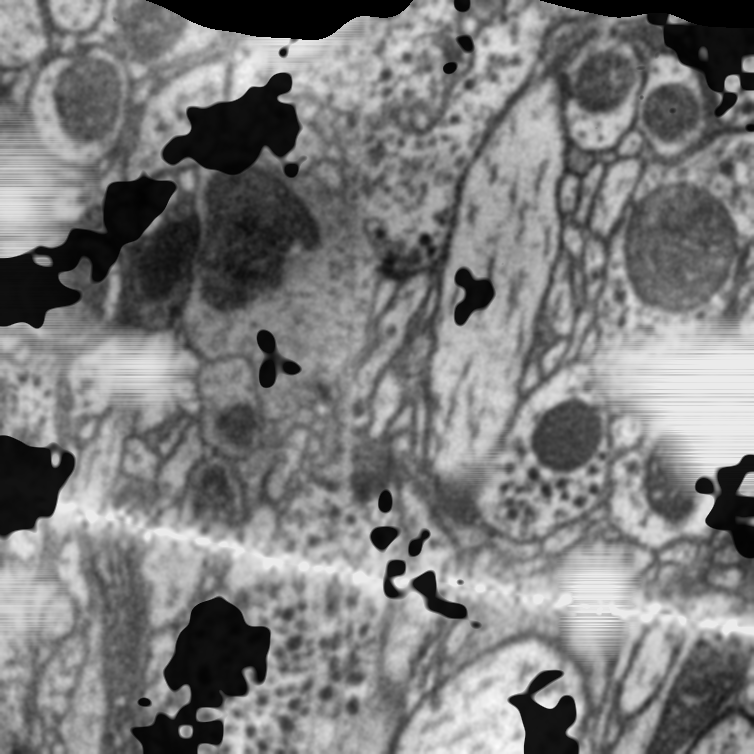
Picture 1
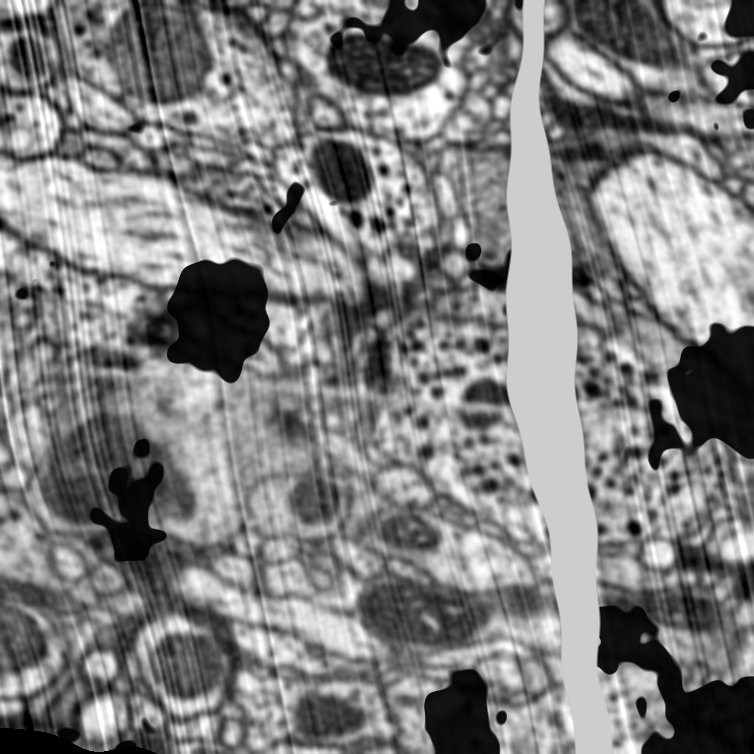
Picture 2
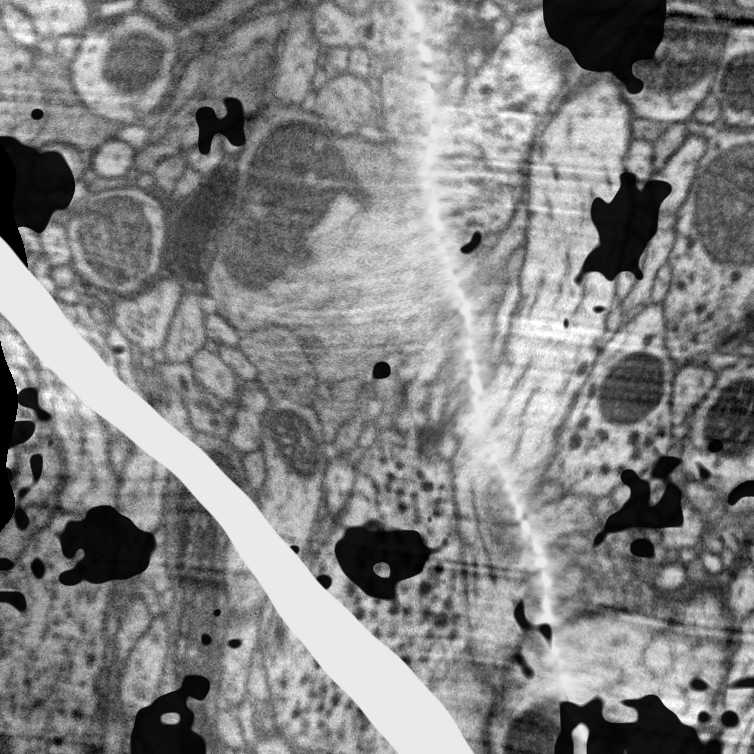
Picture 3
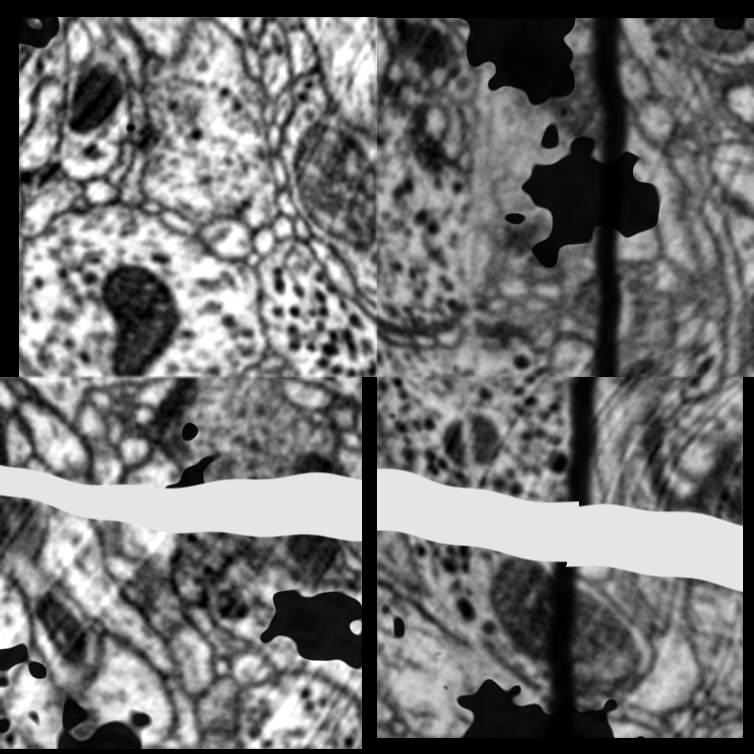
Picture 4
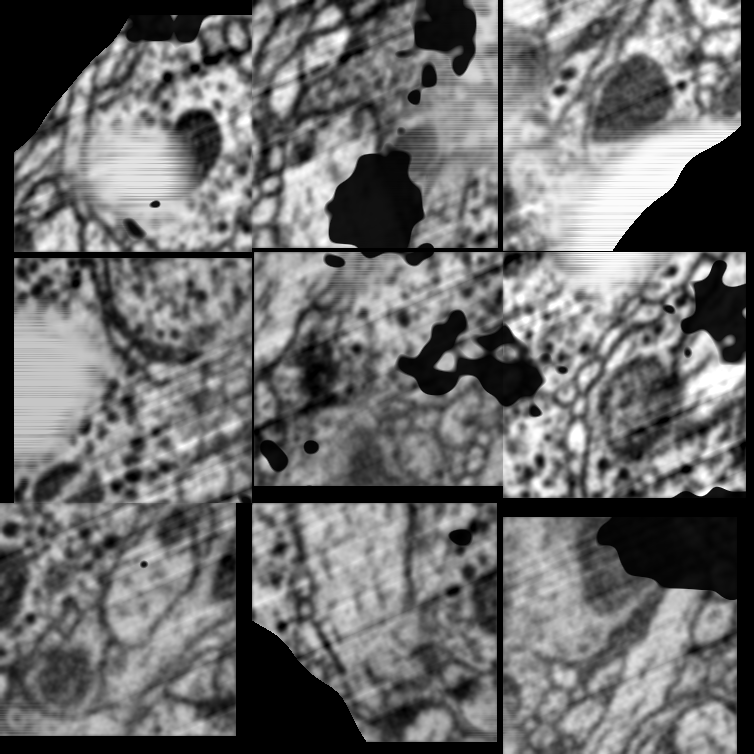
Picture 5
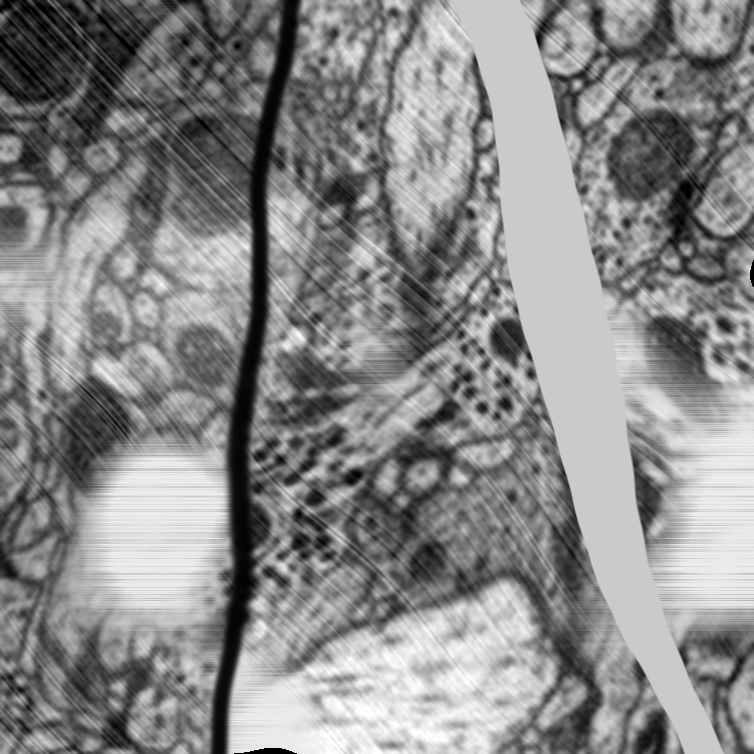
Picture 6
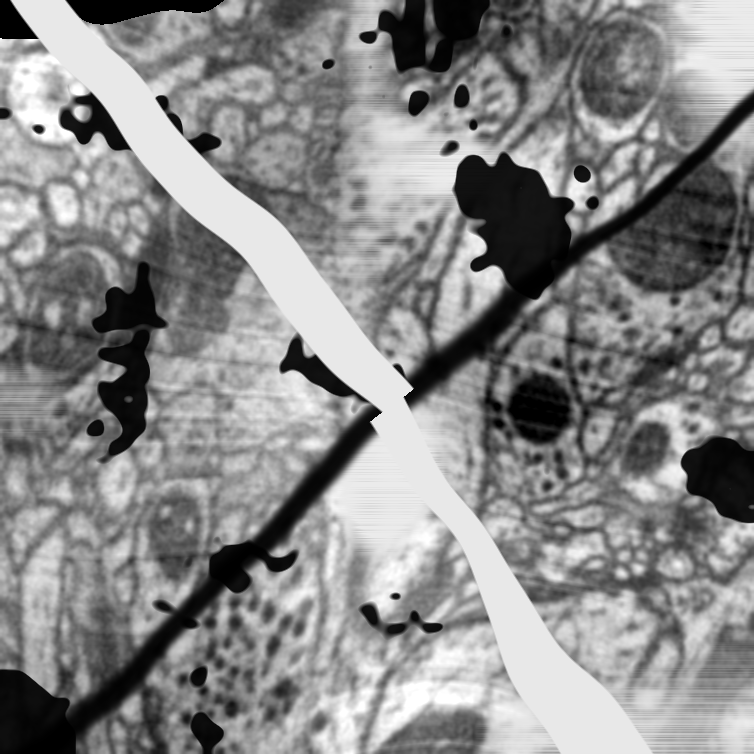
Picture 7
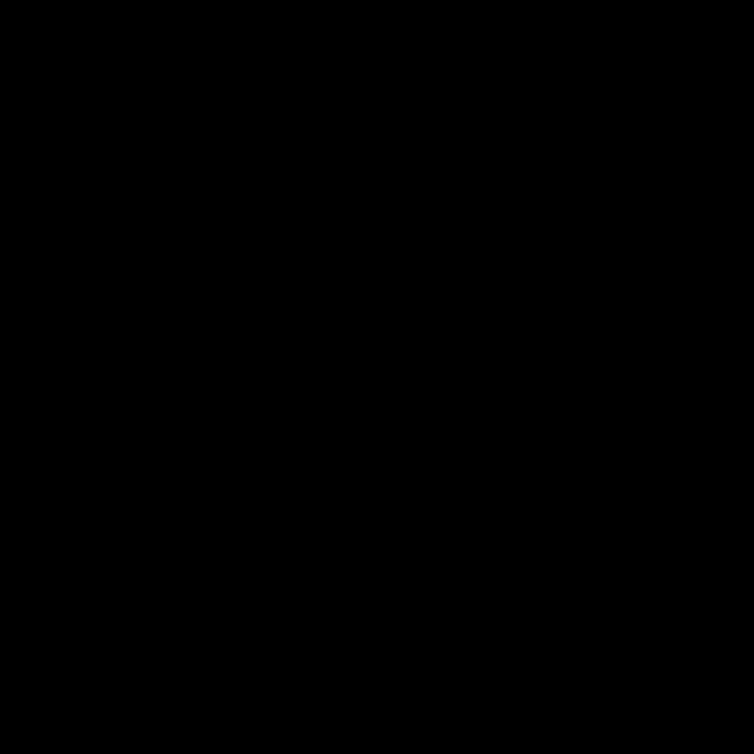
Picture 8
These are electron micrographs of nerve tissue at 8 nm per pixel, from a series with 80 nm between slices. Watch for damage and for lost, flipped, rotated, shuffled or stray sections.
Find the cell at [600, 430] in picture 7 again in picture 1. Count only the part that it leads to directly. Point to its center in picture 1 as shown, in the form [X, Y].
[625, 432]

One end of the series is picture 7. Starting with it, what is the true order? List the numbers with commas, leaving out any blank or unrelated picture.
7, 3, 1, 2, 6, 5, 4

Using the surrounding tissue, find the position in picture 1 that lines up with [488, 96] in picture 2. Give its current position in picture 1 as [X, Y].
[650, 575]

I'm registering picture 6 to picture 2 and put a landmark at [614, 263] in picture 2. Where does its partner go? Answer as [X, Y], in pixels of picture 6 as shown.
[422, 588]

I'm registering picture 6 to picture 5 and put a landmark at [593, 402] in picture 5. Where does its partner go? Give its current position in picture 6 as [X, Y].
[487, 265]

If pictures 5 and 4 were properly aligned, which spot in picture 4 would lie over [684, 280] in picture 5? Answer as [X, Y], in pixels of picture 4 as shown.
[287, 67]

